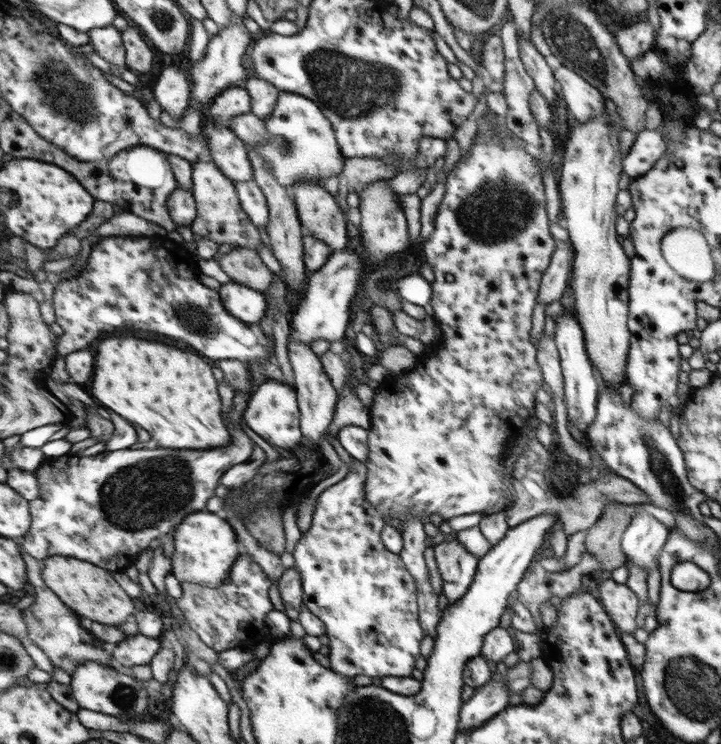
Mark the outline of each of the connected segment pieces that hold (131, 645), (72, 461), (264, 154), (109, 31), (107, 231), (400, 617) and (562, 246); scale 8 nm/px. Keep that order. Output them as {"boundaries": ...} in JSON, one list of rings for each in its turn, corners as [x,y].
{"boundaries":[[[[140,633],[129,636],[125,642],[121,642],[115,648],[114,662],[126,668],[151,665],[153,658],[163,649],[162,644],[163,641],[160,638],[148,638]]],[[[273,352],[264,358],[246,363],[252,385],[246,390],[235,390],[237,394],[233,396],[233,408],[229,416],[225,416],[225,426],[229,428],[231,434],[231,444],[225,448],[215,448],[215,450],[125,448],[115,451],[105,450],[93,456],[78,457],[76,454],[69,454],[47,458],[35,471],[40,484],[40,498],[31,501],[32,528],[24,536],[25,540],[20,545],[21,548],[39,560],[45,560],[49,556],[73,556],[79,560],[89,560],[93,564],[101,564],[101,568],[109,568],[111,572],[123,572],[129,566],[133,566],[139,560],[141,551],[145,551],[148,547],[147,544],[151,544],[155,538],[163,539],[167,534],[173,534],[176,531],[175,526],[179,526],[189,514],[203,510],[205,502],[213,496],[217,480],[227,468],[245,462],[249,458],[253,442],[241,432],[239,420],[243,416],[243,408],[246,407],[252,390],[268,380],[265,375],[259,373],[258,369],[259,364],[265,362],[276,364]]],[[[279,90],[274,110],[270,115],[264,116],[261,121],[267,133],[265,142],[259,146],[247,146],[247,148],[253,148],[253,151],[259,155],[259,159],[263,159],[263,163],[269,165],[269,171],[279,186],[291,190],[296,180],[319,183],[327,176],[339,176],[344,165],[340,146],[336,142],[335,130],[323,110],[314,101],[295,93]]],[[[115,26],[93,29],[89,36],[95,52],[105,61],[117,66],[121,71],[129,68],[126,64],[126,46],[122,32]]],[[[132,213],[117,214],[112,220],[103,223],[97,230],[99,236],[123,236],[123,235],[159,235],[165,236],[167,229],[163,225],[145,220],[141,216]]],[[[351,457],[351,467],[345,476],[325,488],[316,498],[308,530],[295,542],[291,556],[300,578],[302,604],[323,625],[329,639],[329,669],[353,679],[362,674],[374,682],[382,677],[410,677],[421,660],[421,644],[425,632],[420,625],[416,604],[416,581],[405,568],[398,553],[384,547],[380,539],[384,527],[382,515],[373,508],[364,495],[366,466]]],[[[556,240],[557,248],[553,251],[552,262],[544,273],[544,279],[541,280],[540,295],[537,302],[543,304],[551,304],[562,300],[562,295],[566,294],[569,289],[570,273],[572,263],[567,261],[569,252],[567,252],[567,244],[563,241]]]]}

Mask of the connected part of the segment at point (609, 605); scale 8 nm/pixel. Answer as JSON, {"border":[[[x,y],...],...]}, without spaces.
{"border":[[[602,579],[598,586],[599,600],[607,609],[608,616],[613,624],[621,630],[621,633],[632,634],[635,626],[635,614],[639,597],[635,598],[635,592],[628,585],[617,584],[613,580]]]}

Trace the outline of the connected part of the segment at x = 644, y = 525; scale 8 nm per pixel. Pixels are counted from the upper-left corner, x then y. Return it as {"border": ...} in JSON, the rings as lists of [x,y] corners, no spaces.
{"border":[[[643,511],[633,516],[632,523],[624,530],[624,538],[621,540],[621,547],[628,555],[628,561],[634,566],[642,568],[646,572],[658,568],[658,559],[661,547],[667,542],[669,528],[657,521],[651,515],[647,515]]]}

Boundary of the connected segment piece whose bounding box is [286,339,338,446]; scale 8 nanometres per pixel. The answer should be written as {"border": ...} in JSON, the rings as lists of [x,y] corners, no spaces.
{"border":[[[289,339],[286,344],[287,360],[291,365],[296,400],[299,403],[300,411],[300,432],[304,437],[318,446],[321,435],[332,423],[332,417],[338,400],[336,389],[333,388],[332,381],[324,371],[320,359],[311,351],[309,345]]]}

